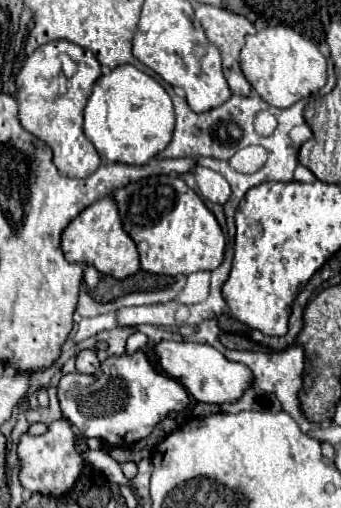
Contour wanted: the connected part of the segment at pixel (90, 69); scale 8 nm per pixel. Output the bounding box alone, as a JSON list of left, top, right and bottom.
[17,40,101,178]

